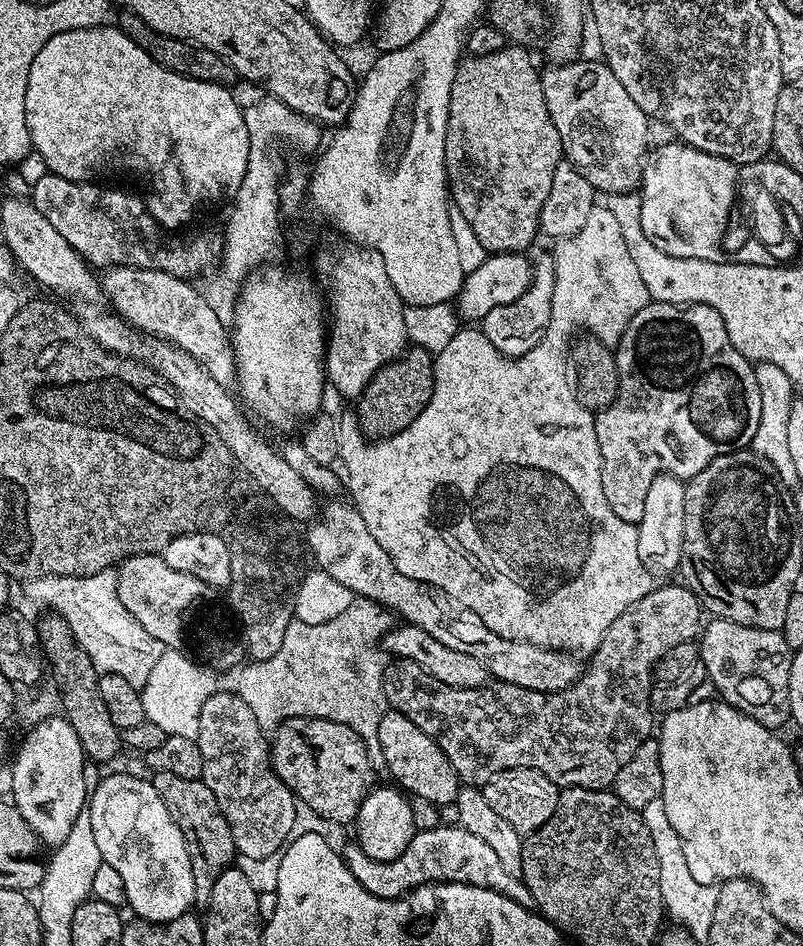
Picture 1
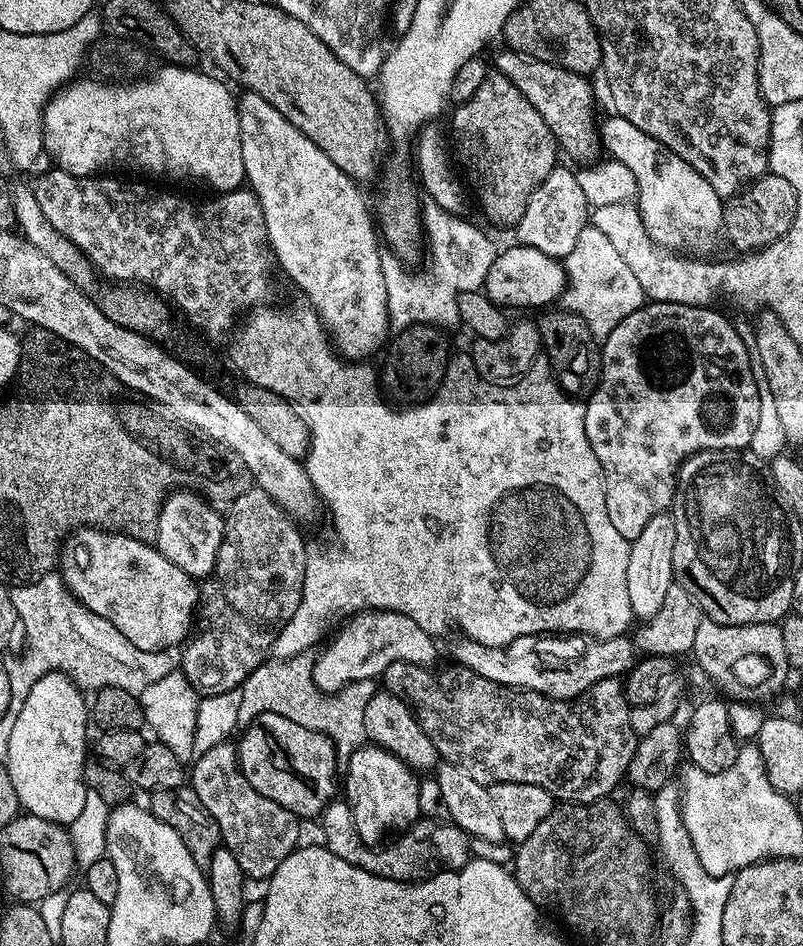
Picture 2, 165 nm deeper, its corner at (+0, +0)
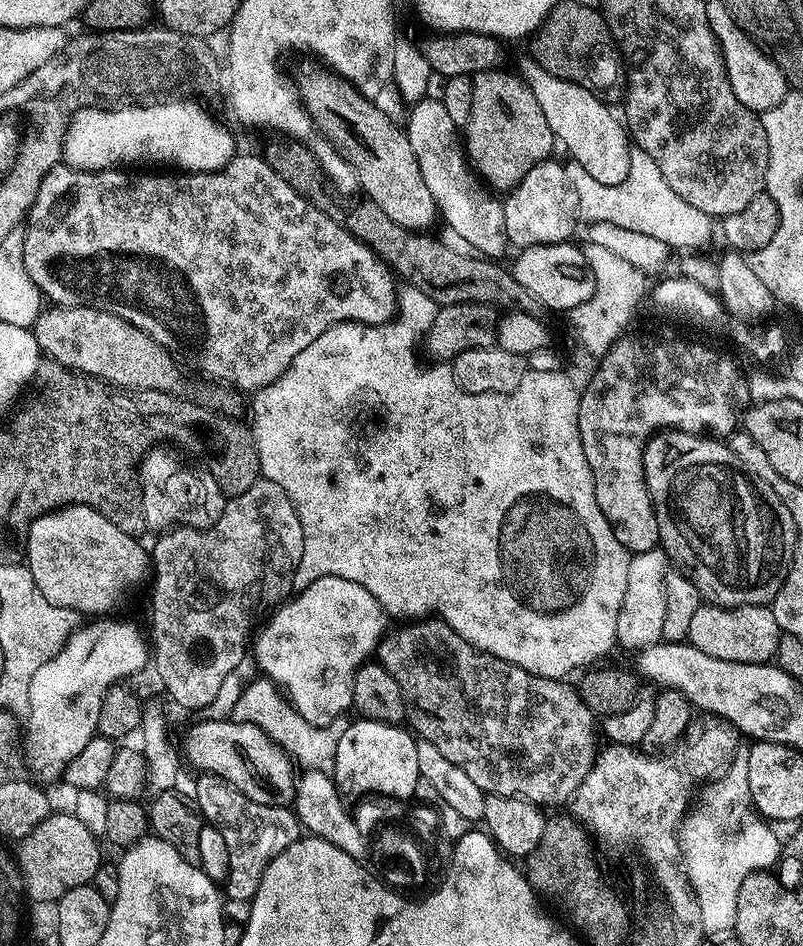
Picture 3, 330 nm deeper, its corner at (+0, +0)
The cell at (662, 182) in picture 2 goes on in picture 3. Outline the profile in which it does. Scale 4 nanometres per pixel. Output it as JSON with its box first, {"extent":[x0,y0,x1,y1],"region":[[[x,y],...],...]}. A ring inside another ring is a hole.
{"extent":[514,54,632,182],"region":[[[524,54],[514,66],[517,75],[537,99],[553,137],[559,143],[561,141],[580,163],[583,175],[589,180],[603,178],[608,182],[623,177],[628,171],[628,158],[632,149],[630,137],[621,119],[614,116],[600,100],[602,98],[577,83],[556,78],[548,70],[542,69],[530,54]]]}

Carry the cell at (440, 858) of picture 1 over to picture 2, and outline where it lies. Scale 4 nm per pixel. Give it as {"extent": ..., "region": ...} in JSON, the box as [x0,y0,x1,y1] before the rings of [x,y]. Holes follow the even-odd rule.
{"extent":[323,798,470,882],"region":[[[333,798],[324,807],[323,820],[323,843],[334,854],[338,854],[338,858],[342,858],[342,862],[350,862],[350,866],[358,866],[362,870],[382,878],[401,882],[426,880],[441,870],[459,870],[470,859],[470,853],[468,853],[470,837],[468,833],[451,822],[435,824],[434,821],[427,820],[427,818],[421,819],[399,837],[401,840],[393,848],[384,848],[385,846],[369,846],[362,842],[362,838],[358,838],[358,830],[354,830],[352,811],[347,799]]]}

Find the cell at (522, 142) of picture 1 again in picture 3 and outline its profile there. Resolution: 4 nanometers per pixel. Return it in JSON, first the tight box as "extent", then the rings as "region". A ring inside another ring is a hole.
{"extent":[466,67,554,190],"region":[[[494,67],[471,77],[473,101],[466,127],[466,156],[489,189],[511,190],[534,170],[534,166],[553,155],[554,137],[537,99],[524,81],[515,71],[500,71],[499,67]]]}

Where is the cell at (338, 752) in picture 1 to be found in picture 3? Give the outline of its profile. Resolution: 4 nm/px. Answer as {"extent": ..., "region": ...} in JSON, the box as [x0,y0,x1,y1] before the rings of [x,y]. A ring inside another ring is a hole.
{"extent":[188,720,297,809],"region":[[[200,720],[188,732],[188,760],[200,774],[222,778],[234,786],[246,798],[271,808],[287,809],[296,799],[297,777],[292,777],[293,761],[279,744],[273,742],[264,731],[253,724],[237,724],[235,720]]]}

